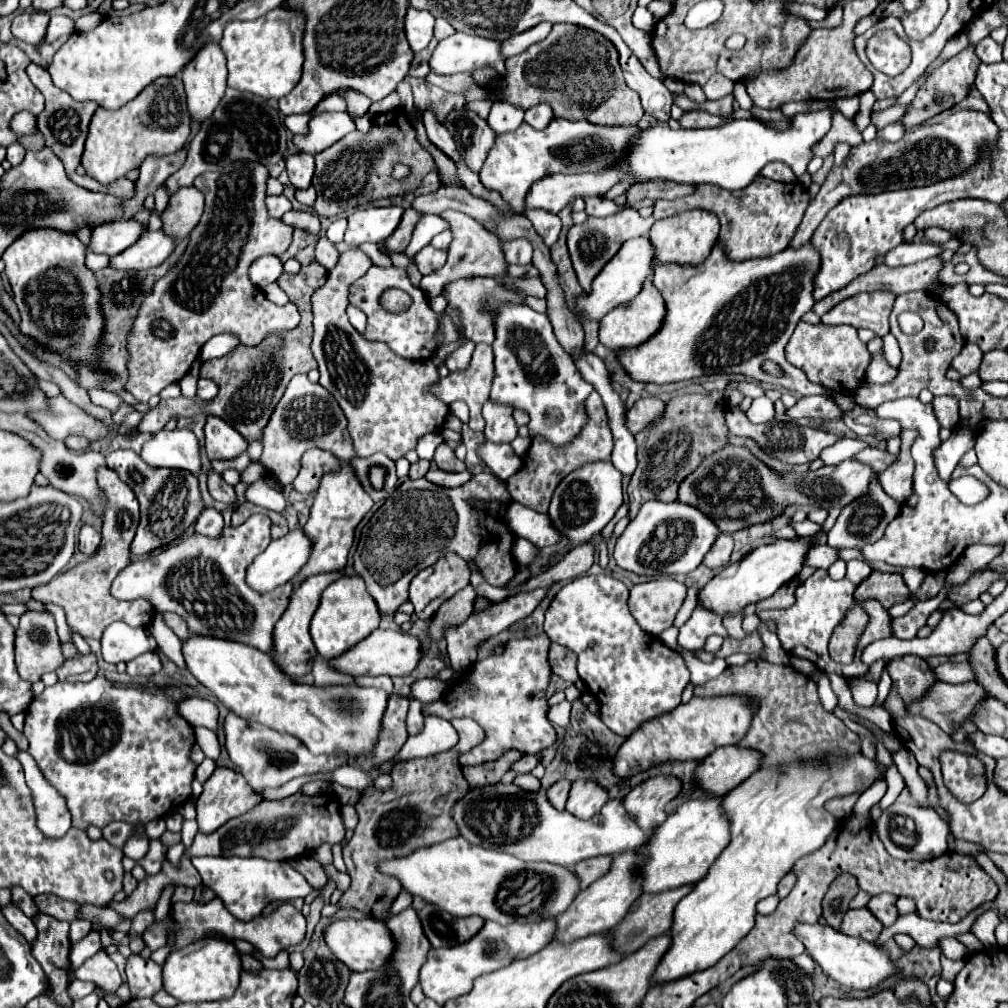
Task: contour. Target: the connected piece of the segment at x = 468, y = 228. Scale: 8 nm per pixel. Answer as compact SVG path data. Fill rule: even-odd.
M448 211L442 213L440 217L444 217L450 225L452 225L452 243L450 243L450 251L448 251L448 261L442 269L438 269L436 273L430 273L426 277L422 277L420 289L434 299L436 295L442 293L442 287L448 281L456 281L456 279L464 279L464 277L476 277L476 275L486 275L486 277L494 277L496 281L504 281L506 285L514 285L518 291L522 291L524 295L532 295L532 297L546 297L546 289L544 283L540 281L540 277L510 277L508 275L508 263L504 259L504 251L500 247L500 239L496 239L496 235L488 233L480 223L472 221L472 217L464 215L464 213L456 213L456 211Z

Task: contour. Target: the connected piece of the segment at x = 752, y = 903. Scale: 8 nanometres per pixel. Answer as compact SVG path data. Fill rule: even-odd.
M858 753L834 765L820 765L818 761L810 761L810 763L792 763L788 767L758 769L738 787L730 789L722 797L724 817L730 823L730 843L712 863L706 877L694 883L692 891L676 905L672 929L670 929L672 945L652 973L652 985L672 983L692 973L704 971L716 965L728 951L732 951L736 943L754 927L756 903L768 895L774 895L778 881L792 869L792 865L800 857L820 849L828 839L828 835L832 833L832 829L836 829L836 825L840 823L828 811L824 811L824 803L832 797L844 797L854 791L862 793L878 777L880 773L876 765L870 759L866 759L862 753Z

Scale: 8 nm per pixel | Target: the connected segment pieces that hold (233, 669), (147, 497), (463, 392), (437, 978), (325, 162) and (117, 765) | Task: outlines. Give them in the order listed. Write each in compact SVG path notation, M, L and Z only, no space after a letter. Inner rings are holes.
M190 635L182 643L182 655L188 671L238 717L260 721L284 733L288 731L316 755L346 753L352 763L360 753L372 751L372 741L376 741L376 729L380 729L380 717L388 701L384 691L358 685L324 689L300 685L282 675L268 653L208 635Z
M114 451L106 457L110 469L114 469L122 481L126 481L140 501L140 525L136 537L130 545L132 555L146 555L158 547L164 547L178 539L200 515L202 499L198 489L196 475L182 471L182 469L168 469L168 467L150 467L142 457L134 451Z
M478 343L470 365L466 369L460 371L450 371L448 377L438 379L436 383L432 383L428 387L428 393L432 393L434 397L438 397L440 401L444 401L446 405L450 405L452 401L464 401L470 407L470 429L474 431L482 431L484 429L484 417L482 417L482 405L488 401L488 393L490 393L490 383L494 377L494 365L492 365L492 347L486 343Z
M554 919L552 921L540 921L536 925L520 925L512 923L508 927L496 925L492 921L486 921L484 929L472 937L472 941L466 941L464 945L448 947L448 949L430 949L426 963L422 965L422 989L424 995L438 1001L438 1005L444 1005L444 1001L452 997L460 997L468 993L472 987L472 981L484 973L492 973L496 969L502 969L510 965L514 959L524 959L546 947L554 937Z
M396 107L390 113L376 115L368 133L352 131L316 155L316 173L312 185L316 187L318 199L314 203L314 211L322 217L328 217L382 197L412 193L418 189L418 183L422 183L422 177L432 171L432 167L432 155L416 141L416 133L408 117L402 115L402 107ZM398 163L410 167L410 175L402 181L392 179L392 169Z
M100 675L88 683L56 683L34 697L26 711L24 735L30 743L28 753L38 763L46 781L66 799L72 825L78 829L86 829L88 825L102 829L110 821L146 825L152 819L160 819L166 811L178 809L192 797L192 781L198 765L190 759L190 751L196 735L194 727L178 711L178 703L188 695L176 685L146 681L144 687L156 689L156 693L118 687L116 681Z

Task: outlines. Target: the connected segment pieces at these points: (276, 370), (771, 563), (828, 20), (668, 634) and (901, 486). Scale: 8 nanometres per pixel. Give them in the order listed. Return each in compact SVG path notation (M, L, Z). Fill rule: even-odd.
M316 261L302 267L300 273L296 273L296 275L284 273L280 277L278 285L288 293L290 301L296 303L300 317L302 317L300 325L292 331L272 333L268 339L264 339L256 347L238 345L226 357L204 361L202 369L216 369L216 383L220 387L218 395L212 401L202 401L198 397L192 397L192 399L178 397L178 399L160 401L154 409L150 409L142 417L138 431L140 433L158 433L174 417L194 417L196 413L204 413L204 415L220 417L222 421L232 425L248 443L254 439L262 439L262 431L268 425L268 419L274 413L274 407L278 405L292 375L294 373L308 373L310 369L316 367L316 359L312 357L312 351L310 351L310 341L312 341L310 297L324 281L326 281L326 269Z
M780 539L772 545L760 545L750 551L742 561L726 565L718 575L714 575L704 589L698 593L698 605L704 609L712 609L716 615L726 617L732 613L744 613L744 607L750 603L758 603L770 595L774 595L784 583L794 579L802 569L804 553L808 545L802 539Z
M833 8L830 9L826 18L820 22L808 20L809 25L813 29L817 28L834 28L841 24L843 17L842 8Z
M668 627L668 629L664 629L664 631L658 635L658 639L660 639L660 641L664 641L670 649L680 651L680 649L678 649L678 645L676 645L676 633L678 633L678 629L676 629L676 627Z
M902 429L900 439L902 441L902 451L898 455L898 459L880 473L880 485L882 489L896 499L898 503L906 501L912 493L912 469L914 469L914 461L910 457L910 447L913 440L918 436L917 431L910 429Z

